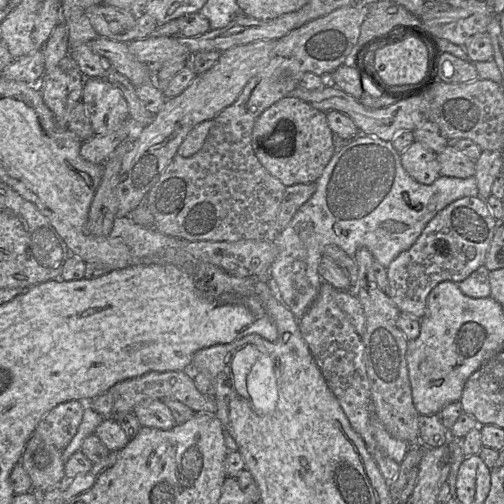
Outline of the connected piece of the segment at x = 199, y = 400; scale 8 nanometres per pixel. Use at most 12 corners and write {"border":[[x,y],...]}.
{"border":[[151,371],[120,381],[89,406],[104,419],[142,401],[180,401],[215,414],[185,371]]}

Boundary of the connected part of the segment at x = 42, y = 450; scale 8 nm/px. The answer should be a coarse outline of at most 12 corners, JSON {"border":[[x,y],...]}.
{"border":[[34,435],[20,463],[34,492],[66,478],[62,452]]}

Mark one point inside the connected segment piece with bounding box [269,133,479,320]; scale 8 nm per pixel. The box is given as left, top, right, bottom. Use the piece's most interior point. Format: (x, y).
(364, 197)

